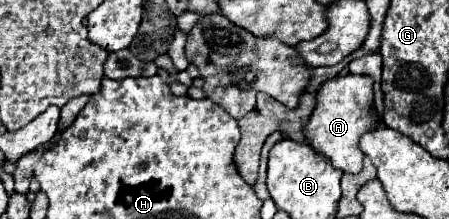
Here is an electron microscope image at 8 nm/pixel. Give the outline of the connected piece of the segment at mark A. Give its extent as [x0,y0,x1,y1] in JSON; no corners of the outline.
[306,75,380,173]

